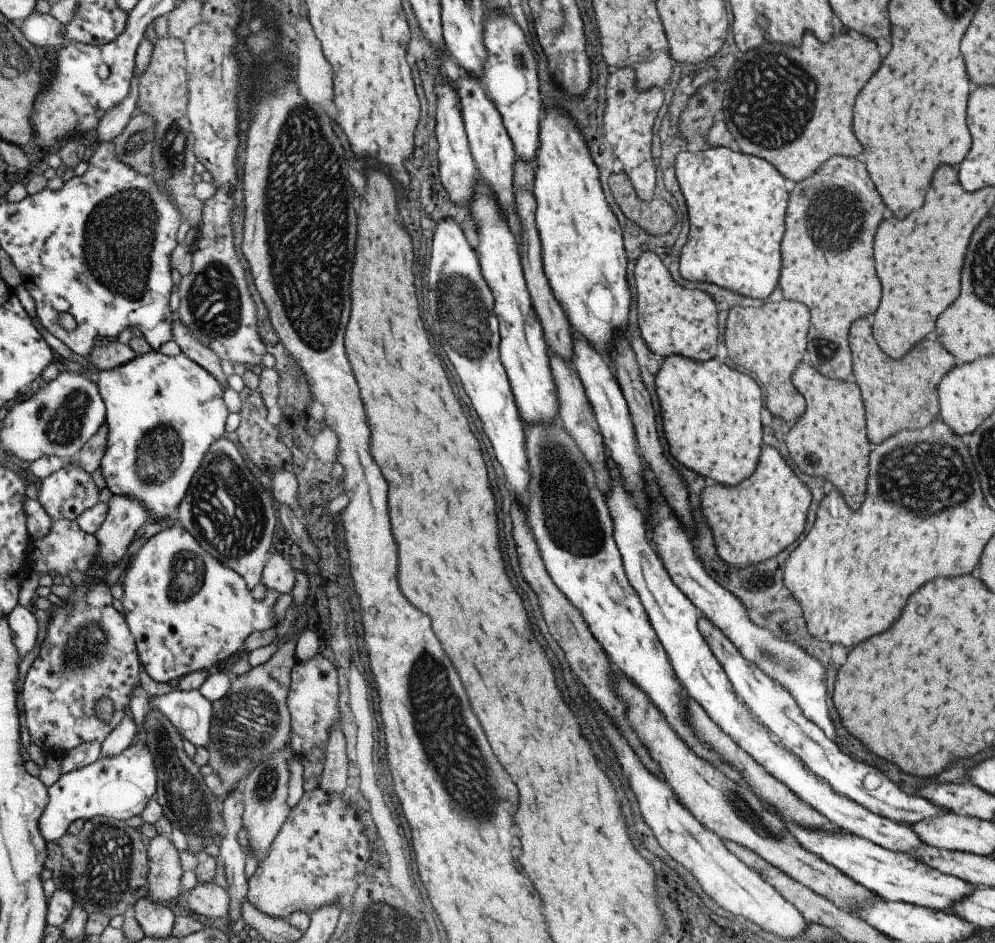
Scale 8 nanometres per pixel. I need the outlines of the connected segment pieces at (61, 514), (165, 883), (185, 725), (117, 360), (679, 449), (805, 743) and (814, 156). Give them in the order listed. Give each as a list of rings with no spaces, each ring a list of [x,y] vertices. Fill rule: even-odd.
[[[64,461],[59,470],[41,480],[37,501],[52,521],[75,521],[85,510],[99,501],[99,490],[91,474],[81,470],[79,464]]]
[[[155,835],[146,841],[148,859],[147,894],[155,904],[165,905],[180,894],[181,875],[179,853],[169,838]]]
[[[175,689],[169,694],[149,696],[147,709],[159,710],[187,742],[206,748],[211,734],[211,702],[198,690]]]
[[[114,339],[95,345],[86,360],[98,371],[105,371],[122,366],[134,357],[133,350],[127,344],[119,344]]]
[[[671,354],[671,356],[663,358],[661,367],[655,374],[654,390],[659,402],[661,429],[665,434],[666,446],[669,448],[669,452],[671,452],[673,459],[677,460],[680,464],[683,464],[686,468],[689,468],[690,472],[695,472],[695,474],[691,474],[692,476],[701,474],[701,476],[705,476],[705,478],[709,476],[709,478],[715,480],[717,484],[723,484],[723,486],[735,486],[735,484],[739,484],[741,480],[744,481],[751,476],[751,472],[755,470],[760,450],[763,447],[762,425],[759,422],[759,420],[761,420],[759,412],[761,412],[761,404],[763,404],[763,402],[761,401],[759,385],[747,374],[738,372],[732,366],[731,368],[727,368],[727,364],[729,363],[719,362],[715,358],[709,358],[709,360],[705,360],[704,362],[693,362],[693,360],[687,360],[687,358],[679,356],[679,354]]]
[[[701,614],[696,621],[696,628],[719,662],[733,694],[744,704],[749,714],[794,758],[798,758],[811,774],[825,781],[835,794],[856,802],[874,815],[904,825],[912,825],[929,817],[939,817],[944,813],[944,809],[940,806],[915,793],[905,794],[897,784],[889,781],[874,767],[867,766],[863,762],[856,762],[847,756],[844,750],[838,750],[838,743],[827,738],[816,724],[805,718],[800,706],[797,706],[788,690],[777,684],[754,662],[743,658],[741,653],[737,652],[737,648],[733,648],[733,644],[721,634],[721,630],[715,628]]]
[[[855,32],[831,38],[825,46],[821,46],[813,34],[803,34],[799,48],[765,43],[757,50],[741,54],[725,78],[722,103],[725,127],[741,153],[765,160],[784,179],[801,182],[833,154],[849,158],[861,154],[861,146],[851,130],[851,108],[861,86],[877,70],[879,60],[877,46]]]

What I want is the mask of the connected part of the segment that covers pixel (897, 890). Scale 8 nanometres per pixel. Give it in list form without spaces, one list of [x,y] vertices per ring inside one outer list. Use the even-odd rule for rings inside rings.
[[[784,819],[781,820],[805,850],[816,854],[853,882],[872,890],[879,899],[884,901],[901,901],[931,910],[948,911],[974,891],[975,887],[972,884],[956,876],[929,868],[917,859],[911,858],[907,853],[881,848],[867,839],[861,839],[847,832],[838,830],[837,833],[827,833],[806,829],[794,823],[787,823]]]

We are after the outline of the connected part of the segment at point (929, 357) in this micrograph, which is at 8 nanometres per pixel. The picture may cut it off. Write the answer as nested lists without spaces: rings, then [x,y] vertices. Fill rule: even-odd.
[[[855,320],[849,330],[849,348],[853,360],[853,376],[861,390],[865,418],[867,418],[867,438],[875,444],[887,440],[899,430],[915,430],[931,424],[937,418],[937,382],[943,374],[953,368],[953,356],[943,350],[937,342],[923,340],[913,346],[905,358],[893,362],[885,358],[871,338],[869,324],[865,320]]]

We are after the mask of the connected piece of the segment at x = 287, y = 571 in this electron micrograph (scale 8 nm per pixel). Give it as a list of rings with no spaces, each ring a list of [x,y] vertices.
[[[273,554],[267,557],[259,583],[266,590],[275,590],[279,594],[288,593],[295,584],[295,571],[281,554]]]

